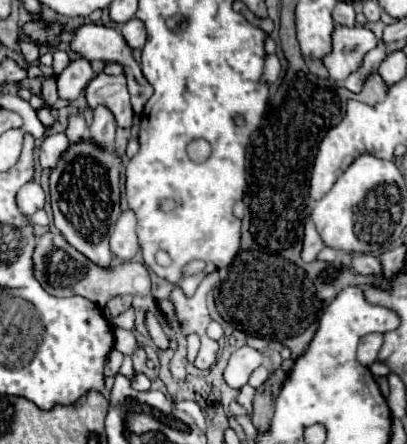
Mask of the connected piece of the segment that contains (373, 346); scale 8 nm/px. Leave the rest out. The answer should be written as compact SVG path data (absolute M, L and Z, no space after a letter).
M369 333L361 339L359 349L357 349L357 361L363 363L365 367L371 367L377 361L377 353L383 345L383 335L381 333Z

